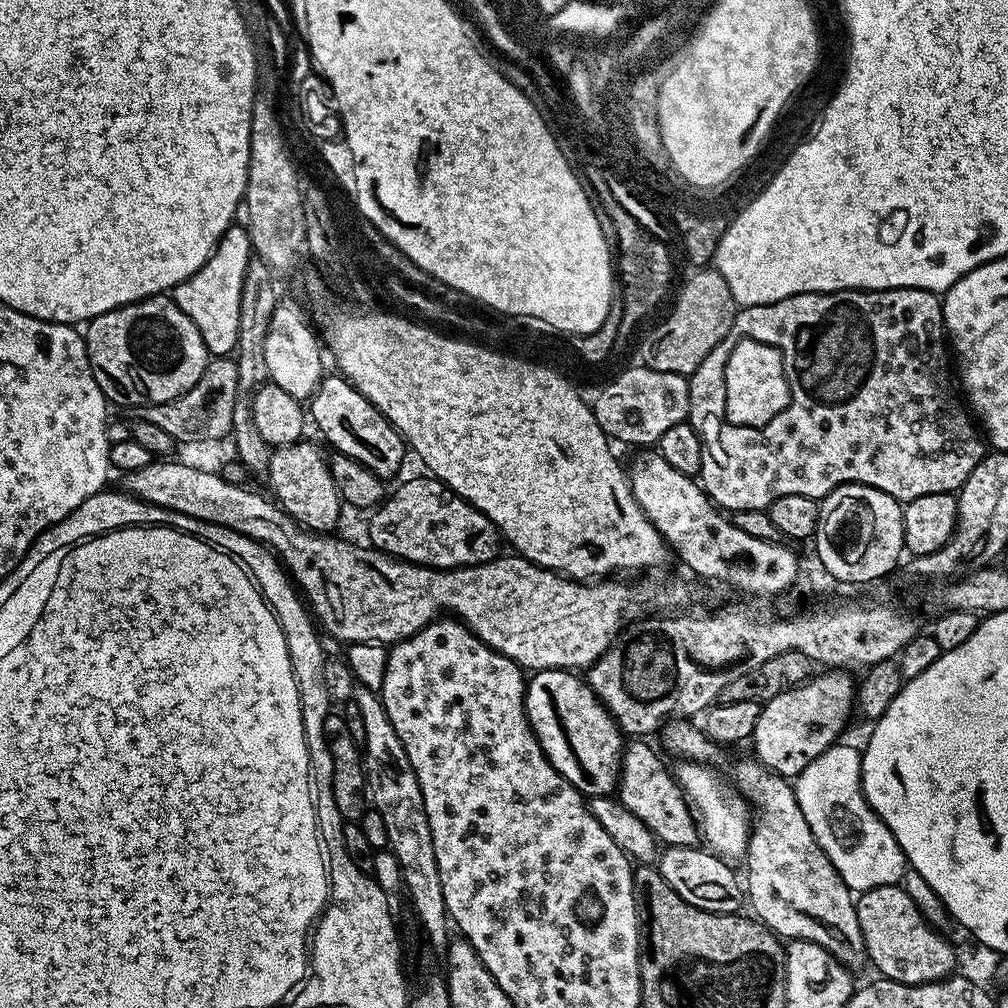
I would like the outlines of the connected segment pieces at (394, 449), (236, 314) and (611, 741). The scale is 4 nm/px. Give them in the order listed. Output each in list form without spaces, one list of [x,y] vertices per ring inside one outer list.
[[[325,375],[321,379],[320,385],[317,386],[315,394],[310,398],[310,405],[312,404],[312,412],[310,408],[311,419],[312,416],[316,419],[321,434],[337,448],[337,453],[340,456],[349,456],[350,459],[357,460],[359,464],[366,466],[376,476],[389,478],[388,476],[394,475],[399,470],[400,463],[404,460],[404,452],[406,453],[404,437],[352,383],[345,380],[343,375],[335,375]]]
[[[247,227],[227,228],[208,261],[189,280],[183,280],[171,289],[171,299],[175,300],[182,314],[186,314],[186,318],[198,326],[198,334],[202,334],[209,357],[224,358],[237,351],[243,280],[247,262],[253,256],[254,249]]]
[[[542,668],[531,673],[524,690],[524,709],[532,727],[532,733],[544,751],[544,757],[552,763],[554,770],[566,778],[585,797],[612,796],[620,782],[622,753],[626,747],[616,720],[608,712],[607,706],[594,694],[587,679],[580,680],[575,671],[562,668]]]

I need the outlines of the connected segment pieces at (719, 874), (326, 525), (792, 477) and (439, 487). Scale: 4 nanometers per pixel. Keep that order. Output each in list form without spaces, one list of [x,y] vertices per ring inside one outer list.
[[[698,846],[665,847],[657,857],[656,867],[671,889],[690,905],[707,912],[735,915],[744,906],[744,888],[731,869],[733,868],[723,857]]]
[[[297,442],[271,449],[271,495],[284,511],[309,532],[328,534],[340,520],[340,489],[337,477],[328,469],[328,460],[312,444]]]
[[[882,288],[879,290],[845,290],[843,292],[803,292],[790,298],[782,298],[774,302],[778,312],[798,312],[798,322],[812,322],[806,338],[800,342],[793,360],[790,362],[790,371],[784,378],[792,378],[786,382],[786,406],[777,412],[768,412],[756,422],[756,428],[748,424],[744,418],[736,418],[730,409],[730,402],[726,398],[726,386],[720,382],[720,372],[728,368],[730,362],[726,360],[728,346],[732,342],[731,334],[734,329],[729,328],[727,334],[708,351],[704,361],[696,367],[690,377],[691,383],[691,415],[690,423],[701,438],[704,445],[702,466],[699,479],[702,487],[708,494],[709,500],[717,508],[728,514],[735,514],[742,510],[766,510],[778,498],[786,494],[802,494],[817,502],[829,496],[840,484],[865,484],[871,488],[882,490],[896,500],[907,502],[914,498],[922,498],[926,494],[939,492],[955,493],[970,478],[974,466],[986,455],[986,444],[974,423],[973,417],[966,411],[961,397],[952,393],[948,385],[948,376],[944,373],[944,344],[946,348],[946,329],[944,327],[944,310],[942,300],[937,293],[928,292],[925,288]]]
[[[423,475],[398,485],[396,493],[393,496],[391,493],[371,513],[372,521],[368,524],[371,547],[378,552],[387,552],[398,560],[407,560],[409,564],[441,570],[495,560],[501,551],[502,537],[490,518],[451,492],[440,480]]]

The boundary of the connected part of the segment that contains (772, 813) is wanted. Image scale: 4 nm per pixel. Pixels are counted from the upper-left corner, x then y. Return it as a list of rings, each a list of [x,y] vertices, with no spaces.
[[[755,758],[738,761],[732,768],[732,780],[735,791],[760,811],[760,817],[750,824],[746,857],[746,900],[756,911],[755,919],[785,941],[805,940],[822,946],[850,970],[867,965],[868,951],[858,926],[854,893],[818,846],[806,814],[798,806],[795,787]]]

